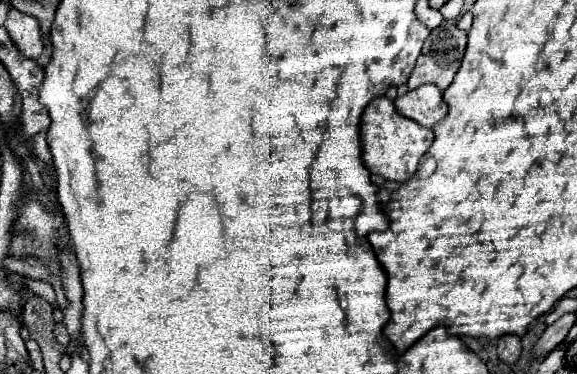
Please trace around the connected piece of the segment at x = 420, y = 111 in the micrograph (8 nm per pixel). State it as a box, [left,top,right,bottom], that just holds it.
[394,85,448,129]

